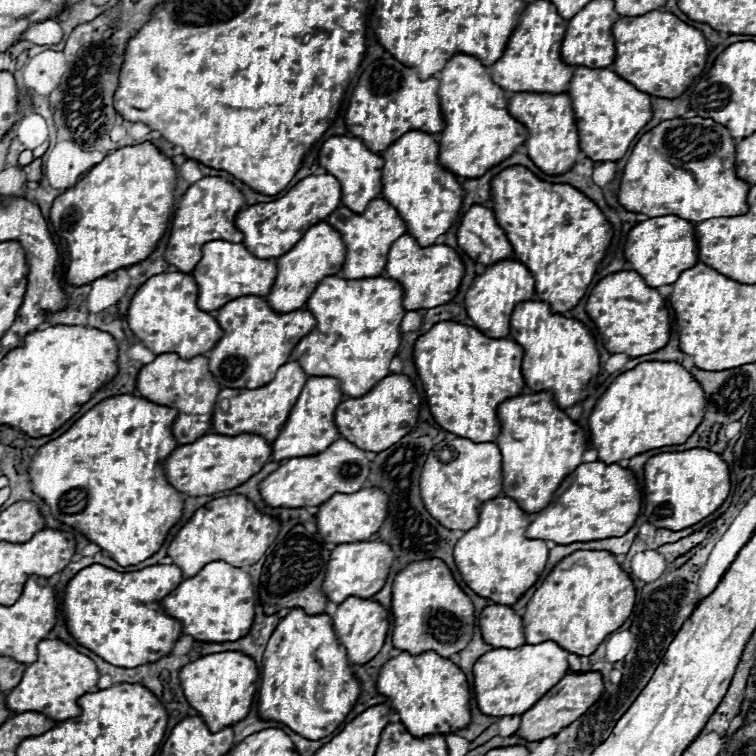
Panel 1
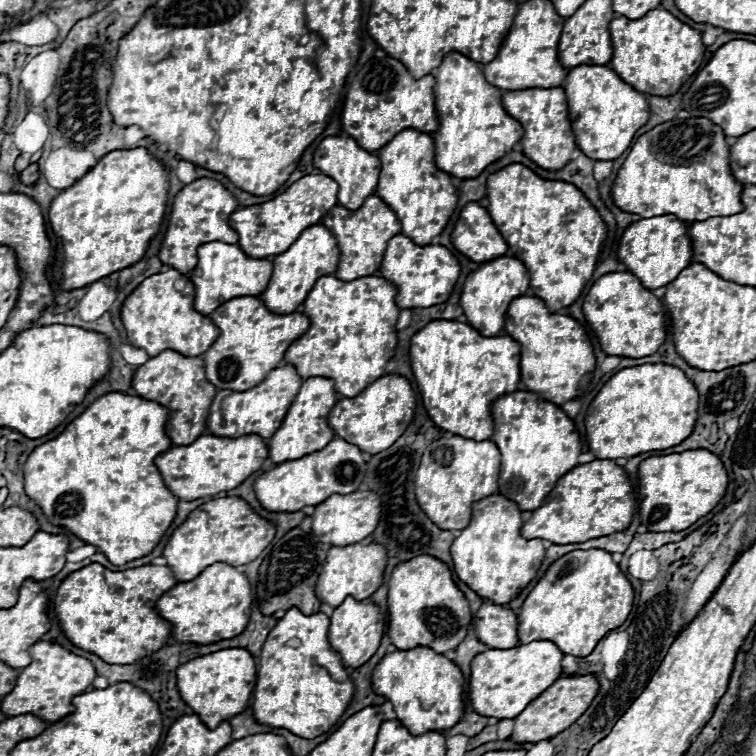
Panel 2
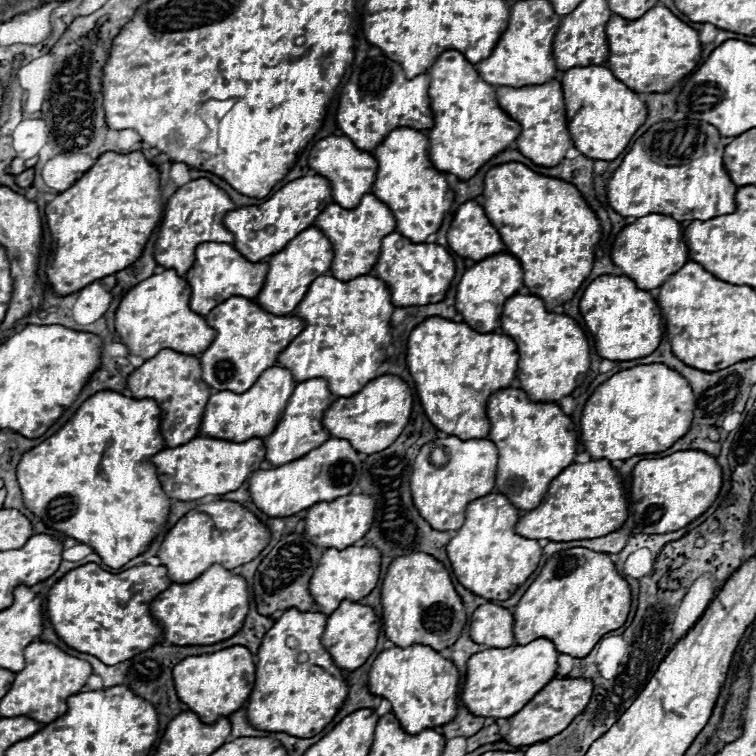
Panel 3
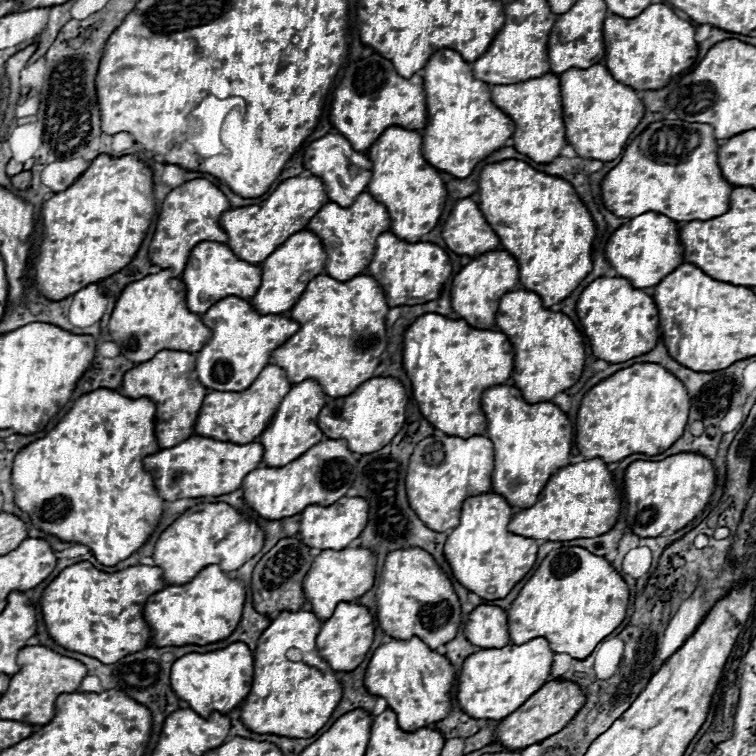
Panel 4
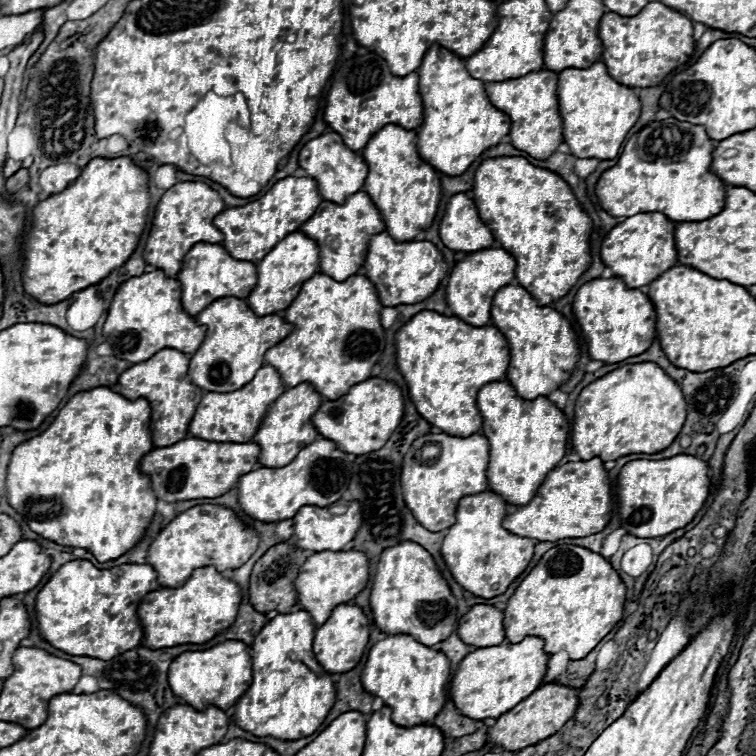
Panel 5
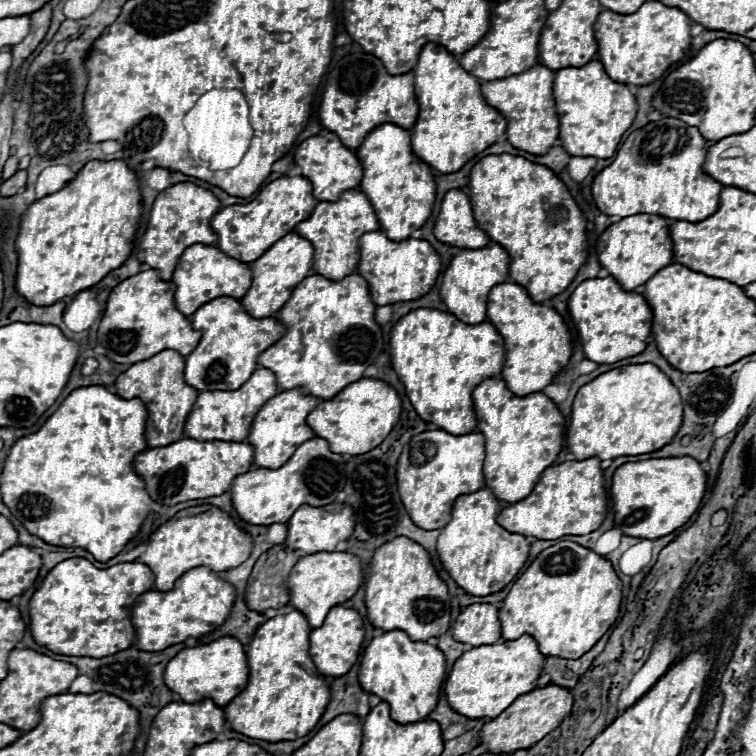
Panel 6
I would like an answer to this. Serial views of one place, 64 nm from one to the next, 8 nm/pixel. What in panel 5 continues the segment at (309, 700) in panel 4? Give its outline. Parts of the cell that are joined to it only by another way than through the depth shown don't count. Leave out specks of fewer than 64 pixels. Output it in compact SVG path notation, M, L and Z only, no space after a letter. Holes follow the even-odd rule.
M304 610L278 614L256 636L252 646L254 678L248 692L234 704L236 724L254 736L298 740L314 734L336 702L332 674L326 672L312 652L316 624Z

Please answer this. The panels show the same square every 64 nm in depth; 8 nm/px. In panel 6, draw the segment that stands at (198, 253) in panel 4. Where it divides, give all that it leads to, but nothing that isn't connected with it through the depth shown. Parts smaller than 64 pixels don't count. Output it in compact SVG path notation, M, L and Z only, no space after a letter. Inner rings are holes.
M194 244L188 250L184 250L182 258L178 260L178 270L172 276L172 282L176 284L176 304L178 310L186 316L194 314L200 306L208 304L214 298L230 296L230 298L242 298L248 288L252 286L252 270L250 264L238 262L230 256L226 256L220 248L208 246L208 244Z

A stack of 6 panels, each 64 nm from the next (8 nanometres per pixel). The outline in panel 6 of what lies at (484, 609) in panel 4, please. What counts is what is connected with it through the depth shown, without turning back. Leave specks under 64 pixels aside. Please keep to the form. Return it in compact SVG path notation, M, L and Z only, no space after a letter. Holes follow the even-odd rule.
M470 604L454 622L452 636L470 646L496 644L502 638L498 608L492 604Z

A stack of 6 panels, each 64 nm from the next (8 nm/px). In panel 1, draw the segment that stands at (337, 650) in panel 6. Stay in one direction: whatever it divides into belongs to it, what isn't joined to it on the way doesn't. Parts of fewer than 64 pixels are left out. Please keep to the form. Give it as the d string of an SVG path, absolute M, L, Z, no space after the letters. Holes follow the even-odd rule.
M350 596L338 606L336 614L332 616L332 622L334 622L334 630L336 630L340 644L348 652L348 660L352 664L366 664L384 646L384 640L386 640L386 634L388 634L388 628L390 628L390 612L378 602Z

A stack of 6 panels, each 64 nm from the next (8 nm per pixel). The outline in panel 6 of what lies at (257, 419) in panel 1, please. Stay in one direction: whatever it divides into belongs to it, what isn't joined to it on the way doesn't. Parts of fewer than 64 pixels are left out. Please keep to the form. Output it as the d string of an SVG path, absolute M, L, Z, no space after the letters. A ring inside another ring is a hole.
M258 368L254 370L252 378L240 386L238 390L224 392L224 390L210 390L210 392L200 392L198 400L186 420L184 426L184 436L194 438L194 440L226 440L226 442L244 442L250 434L250 428L254 424L256 414L262 410L262 406L278 394L276 386L276 376L272 370Z

